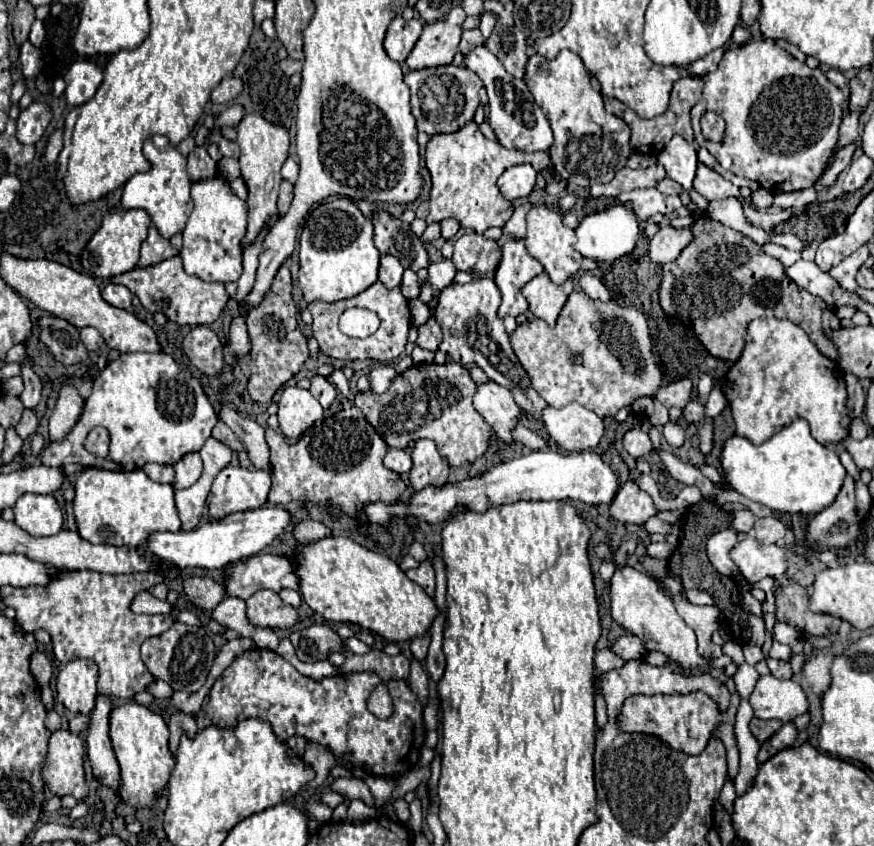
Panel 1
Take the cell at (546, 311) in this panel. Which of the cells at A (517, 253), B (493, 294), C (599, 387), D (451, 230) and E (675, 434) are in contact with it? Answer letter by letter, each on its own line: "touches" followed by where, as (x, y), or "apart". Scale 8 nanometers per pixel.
A: touches (524, 285)
B: apart
C: touches (559, 314)
D: apart
E: apart

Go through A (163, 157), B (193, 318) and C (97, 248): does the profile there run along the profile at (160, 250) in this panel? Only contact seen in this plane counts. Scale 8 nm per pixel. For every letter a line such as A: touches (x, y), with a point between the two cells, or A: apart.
A: touches (158, 232)
B: touches (157, 262)
C: touches (142, 243)

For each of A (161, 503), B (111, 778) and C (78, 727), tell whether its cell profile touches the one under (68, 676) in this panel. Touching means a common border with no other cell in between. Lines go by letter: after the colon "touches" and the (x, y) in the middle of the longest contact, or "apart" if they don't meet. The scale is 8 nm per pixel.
A: apart
B: touches (94, 703)
C: touches (79, 712)

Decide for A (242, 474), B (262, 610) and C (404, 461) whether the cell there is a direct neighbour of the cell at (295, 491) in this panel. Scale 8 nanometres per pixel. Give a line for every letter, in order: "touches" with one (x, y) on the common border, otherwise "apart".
A: touches (270, 487)
B: apart
C: touches (387, 466)

